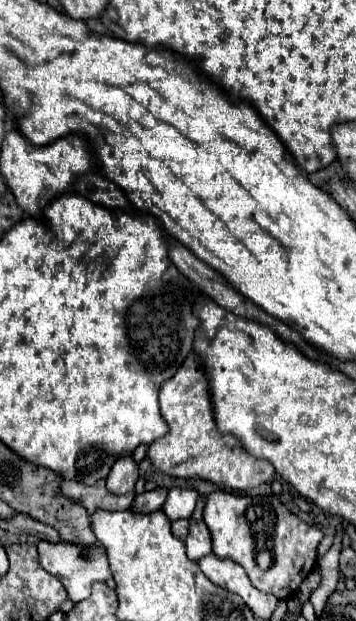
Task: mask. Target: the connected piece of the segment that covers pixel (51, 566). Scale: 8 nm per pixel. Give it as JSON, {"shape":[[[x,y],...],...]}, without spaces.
{"shape":[[[39,542],[37,548],[39,548],[41,566],[49,574],[53,574],[61,580],[61,584],[65,586],[65,590],[69,594],[69,600],[73,600],[73,602],[81,602],[81,600],[89,598],[91,584],[107,582],[109,578],[113,578],[113,572],[107,562],[107,550],[103,546],[97,546],[97,544],[95,546],[77,546],[77,544],[73,546],[67,542],[59,542],[59,544]]]}

